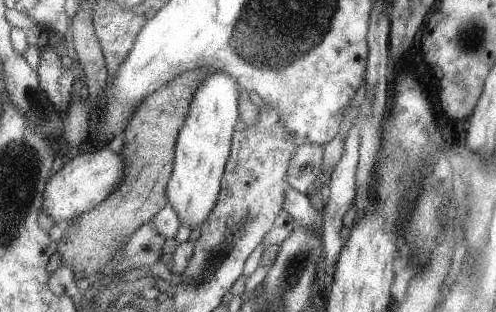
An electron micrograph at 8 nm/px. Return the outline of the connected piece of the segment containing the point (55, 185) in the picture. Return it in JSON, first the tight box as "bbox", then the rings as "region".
{"bbox":[42,147,124,226],"region":[[[105,147],[92,153],[81,152],[48,179],[47,190],[44,191],[44,207],[42,211],[54,219],[54,223],[65,226],[78,215],[94,210],[108,195],[116,191],[123,183],[124,156],[114,153]]]}

